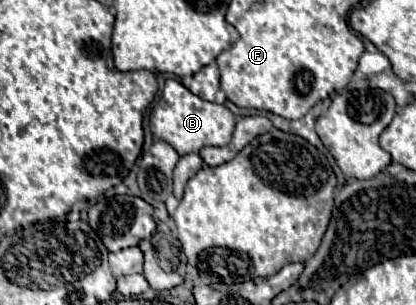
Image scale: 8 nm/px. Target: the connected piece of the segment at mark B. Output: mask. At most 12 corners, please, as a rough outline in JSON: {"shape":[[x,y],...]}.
{"shape":[[166,81],[152,135],[178,155],[228,145],[228,107]]}

